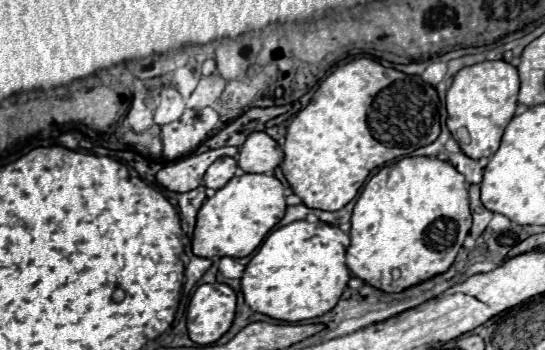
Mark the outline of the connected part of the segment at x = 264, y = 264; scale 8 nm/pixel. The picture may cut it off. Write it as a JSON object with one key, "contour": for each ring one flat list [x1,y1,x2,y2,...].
{"contour":[[294,221,270,231,240,279,246,305,252,311,290,323,324,315,338,303,348,285,350,271,344,261,348,245,348,233,328,223]]}

